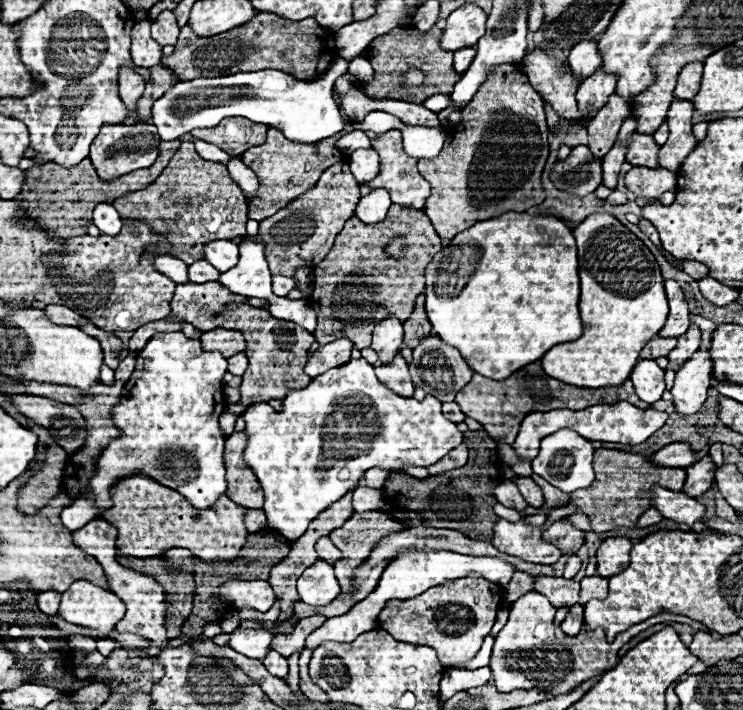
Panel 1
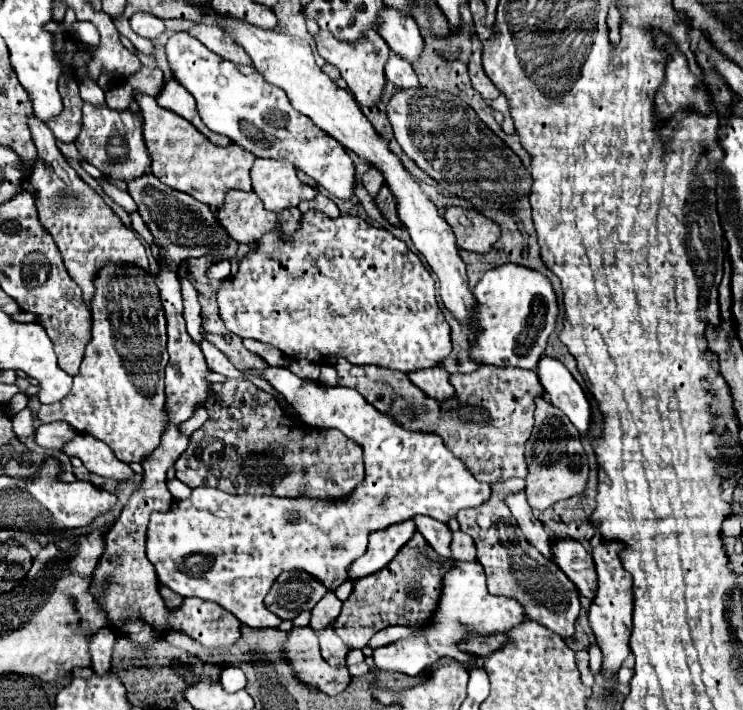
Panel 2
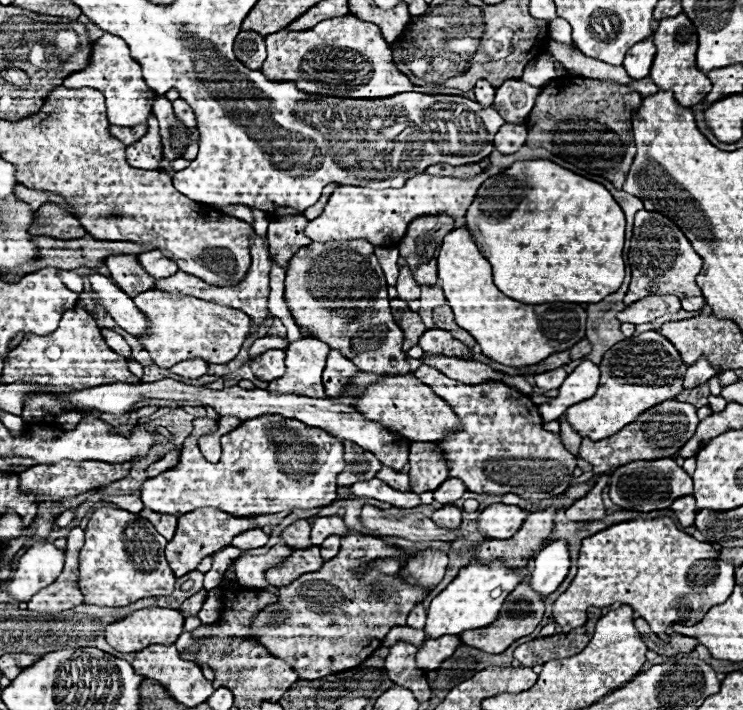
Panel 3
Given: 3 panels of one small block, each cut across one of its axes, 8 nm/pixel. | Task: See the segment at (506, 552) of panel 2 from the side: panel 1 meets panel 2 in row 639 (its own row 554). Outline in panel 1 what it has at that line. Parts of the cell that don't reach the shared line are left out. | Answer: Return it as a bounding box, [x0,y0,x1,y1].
[542,520,584,556]

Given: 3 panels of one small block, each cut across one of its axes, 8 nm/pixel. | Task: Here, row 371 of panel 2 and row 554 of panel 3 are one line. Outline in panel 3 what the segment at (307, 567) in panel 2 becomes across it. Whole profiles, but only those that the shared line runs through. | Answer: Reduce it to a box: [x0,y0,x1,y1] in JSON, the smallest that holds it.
[234,544,292,588]

